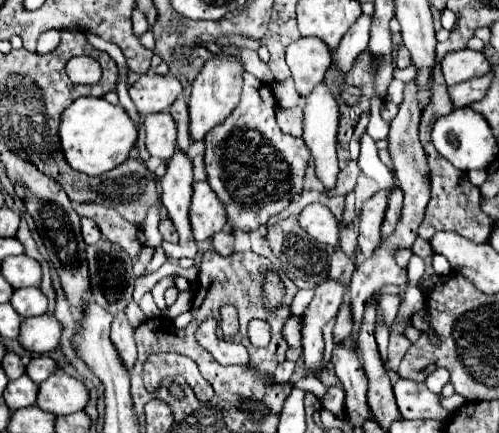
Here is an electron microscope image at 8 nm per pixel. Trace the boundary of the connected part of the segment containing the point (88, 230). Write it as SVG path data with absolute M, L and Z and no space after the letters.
M83 218L81 226L83 226L83 240L85 240L85 244L93 244L93 242L101 240L101 232L99 232L99 228L97 228L97 224L93 220Z

